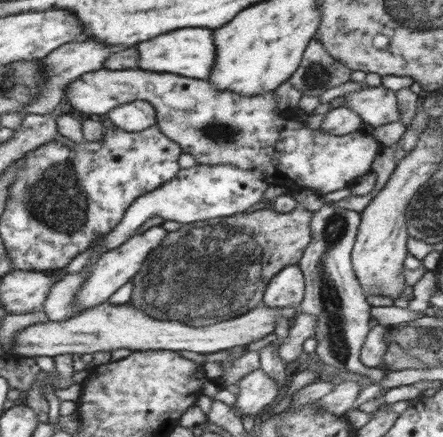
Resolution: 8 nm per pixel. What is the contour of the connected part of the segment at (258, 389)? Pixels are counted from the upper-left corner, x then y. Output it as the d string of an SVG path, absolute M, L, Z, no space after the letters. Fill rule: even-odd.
M260 368L243 375L235 386L236 401L232 411L241 419L243 415L255 417L267 405L274 401L278 394L274 379Z

